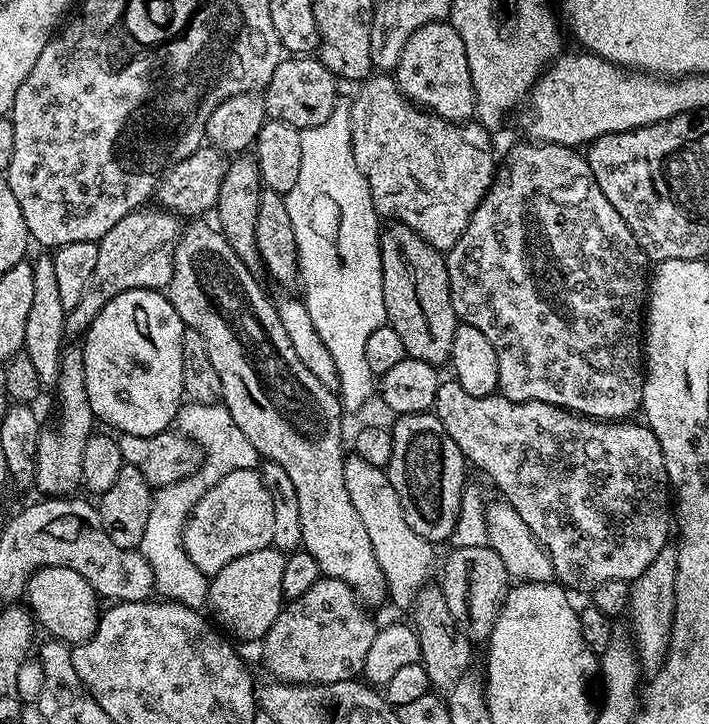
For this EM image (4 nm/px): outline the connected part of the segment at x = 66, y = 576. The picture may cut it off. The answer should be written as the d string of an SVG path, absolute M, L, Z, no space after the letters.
M62 566L39 568L28 580L27 596L26 604L35 623L39 627L41 624L48 631L49 637L62 640L69 646L75 646L86 642L96 633L102 615L102 604L90 582L86 582L86 578L78 574L78 570Z

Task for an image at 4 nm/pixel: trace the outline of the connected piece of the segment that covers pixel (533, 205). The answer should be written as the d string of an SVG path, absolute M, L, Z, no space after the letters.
M523 142L516 144L508 152L504 165L499 165L484 199L480 201L462 238L453 248L448 249L448 277L450 278L450 298L456 311L457 321L474 326L474 330L482 330L490 346L494 346L494 354L498 358L499 395L512 400L516 404L537 400L543 404L552 404L556 408L587 416L597 422L620 422L632 411L641 407L640 399L644 393L644 369L642 363L642 317L646 312L646 272L644 267L650 264L640 243L634 238L630 226L606 202L606 194L598 186L594 174L590 170L587 159L580 156L575 147L566 144L541 144L539 142Z

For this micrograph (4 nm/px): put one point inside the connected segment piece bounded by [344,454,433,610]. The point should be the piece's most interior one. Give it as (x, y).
(405, 559)

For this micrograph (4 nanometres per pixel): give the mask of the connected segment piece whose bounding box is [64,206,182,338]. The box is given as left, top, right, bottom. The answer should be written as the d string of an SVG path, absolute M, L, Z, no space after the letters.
M141 206L126 214L126 218L117 222L114 230L106 230L106 234L98 241L98 263L94 266L90 283L86 285L78 306L65 315L65 333L72 338L83 337L94 318L102 314L102 306L126 290L167 289L174 274L174 254L181 231L181 217L159 206Z

